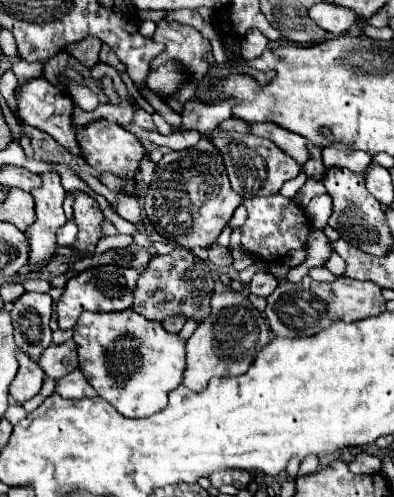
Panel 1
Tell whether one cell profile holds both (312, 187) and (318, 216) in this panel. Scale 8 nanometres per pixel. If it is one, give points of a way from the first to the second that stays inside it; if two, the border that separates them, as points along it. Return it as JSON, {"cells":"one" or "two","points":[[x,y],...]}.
{"cells":"two","points":[[305,209],[306,206],[308,206],[308,202],[310,202],[310,200],[312,200],[314,196],[322,196],[322,194],[328,193]]}

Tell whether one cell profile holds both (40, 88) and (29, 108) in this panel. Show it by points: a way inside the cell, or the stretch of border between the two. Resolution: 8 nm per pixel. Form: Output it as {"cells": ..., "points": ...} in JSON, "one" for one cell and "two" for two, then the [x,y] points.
{"cells":"one","points":[[28,95]]}

